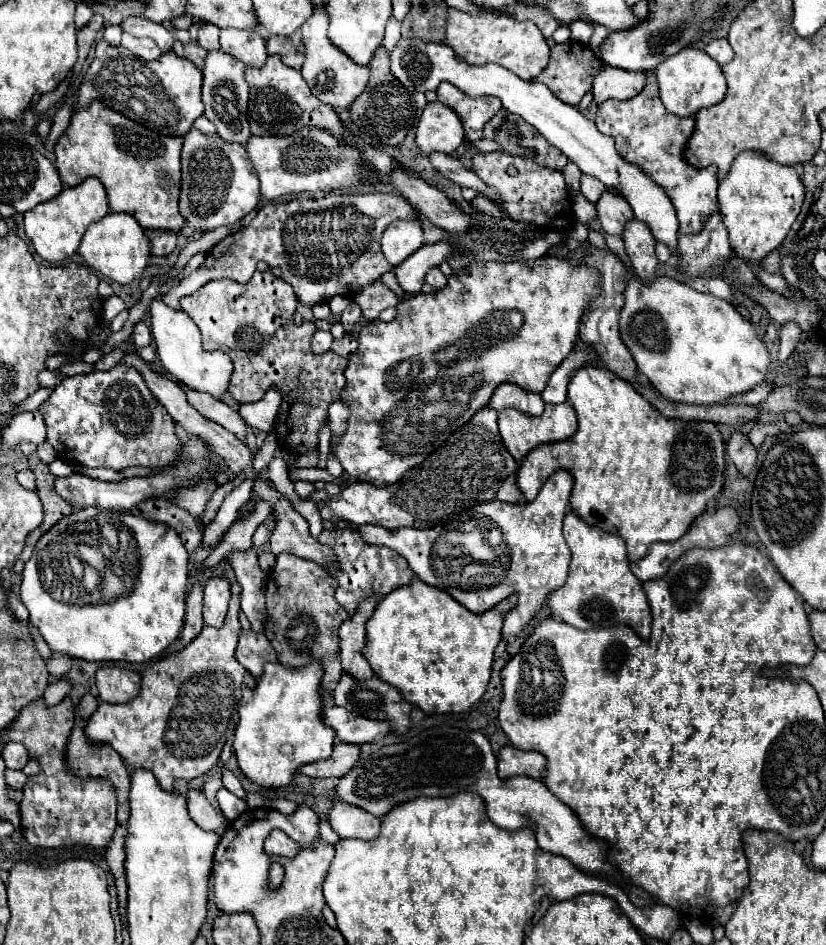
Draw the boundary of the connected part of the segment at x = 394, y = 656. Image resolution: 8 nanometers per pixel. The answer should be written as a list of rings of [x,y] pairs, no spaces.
[[[417,576],[405,584],[389,592],[375,608],[373,616],[367,620],[367,644],[361,654],[371,664],[373,672],[387,684],[395,686],[403,698],[419,706],[427,714],[447,714],[447,712],[465,712],[473,706],[483,692],[487,690],[493,652],[501,640],[501,624],[505,614],[513,608],[515,598],[509,598],[485,614],[473,614],[465,610],[457,600],[453,600],[443,590],[421,582]]]

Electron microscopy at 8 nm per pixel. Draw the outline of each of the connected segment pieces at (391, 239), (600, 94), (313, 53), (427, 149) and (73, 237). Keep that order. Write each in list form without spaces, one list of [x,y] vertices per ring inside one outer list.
[[[415,220],[393,222],[381,238],[381,248],[391,266],[399,266],[405,258],[419,250],[423,244],[423,228]]]
[[[605,66],[593,80],[593,102],[599,106],[609,98],[631,100],[645,86],[645,74],[629,74],[627,70],[613,70]]]
[[[315,8],[313,16],[301,26],[301,42],[305,46],[305,62],[303,62],[301,74],[307,80],[313,96],[319,98],[323,104],[331,108],[349,108],[353,100],[365,90],[369,82],[369,68],[357,66],[349,56],[341,54],[341,50],[335,50],[335,46],[329,46],[327,18],[329,16],[323,12],[323,8]]]
[[[441,102],[425,106],[417,124],[417,146],[423,154],[451,154],[463,144],[463,126],[453,110]]]
[[[87,178],[75,188],[65,188],[57,198],[35,206],[33,210],[25,212],[25,236],[31,240],[35,252],[47,262],[61,262],[67,260],[77,252],[81,236],[85,234],[87,226],[101,220],[109,212],[105,188],[97,178]]]

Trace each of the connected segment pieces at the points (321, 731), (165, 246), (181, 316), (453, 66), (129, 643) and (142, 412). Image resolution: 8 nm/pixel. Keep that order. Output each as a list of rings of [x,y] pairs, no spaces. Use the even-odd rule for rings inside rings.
[[[279,662],[265,664],[265,674],[257,682],[257,686],[253,689],[246,686],[242,688],[239,724],[233,740],[233,750],[241,772],[261,790],[273,790],[273,788],[289,786],[299,766],[329,758],[335,736],[333,736],[333,730],[329,730],[329,726],[321,722],[321,706],[323,702],[321,702],[321,664],[319,662],[311,662],[301,670],[285,670]]]
[[[147,230],[147,236],[151,240],[151,254],[153,256],[167,256],[173,252],[177,234],[165,232],[165,230]]]
[[[161,300],[151,302],[151,334],[157,346],[157,356],[163,364],[163,368],[183,382],[187,388],[197,390],[197,392],[207,392],[213,398],[221,400],[223,394],[227,392],[229,378],[233,374],[233,364],[231,358],[225,356],[221,350],[203,350],[201,346],[201,332],[197,330],[195,322],[181,310],[173,312],[169,306],[165,306]]]
[[[401,38],[397,42],[397,46],[389,52],[389,58],[391,58],[391,74],[409,92],[429,92],[429,90],[435,90],[441,82],[451,82],[453,86],[457,86],[461,92],[465,92],[471,98],[497,96],[503,102],[505,110],[521,116],[525,122],[535,126],[553,146],[557,146],[571,162],[575,162],[583,174],[595,176],[607,188],[609,186],[619,188],[621,196],[633,208],[635,218],[645,222],[651,228],[655,240],[667,244],[671,248],[671,252],[677,254],[675,244],[679,238],[679,234],[677,234],[679,222],[675,218],[675,210],[673,210],[673,204],[669,202],[667,194],[655,182],[651,182],[645,172],[641,172],[637,166],[631,166],[629,162],[619,158],[613,138],[601,134],[597,130],[595,122],[585,118],[575,106],[569,106],[569,104],[557,100],[555,94],[545,84],[521,80],[519,76],[505,70],[503,66],[467,64],[453,52],[451,46],[423,42],[419,38]]]
[[[85,508],[77,510],[65,518],[61,518],[49,532],[45,532],[29,562],[23,570],[23,582],[21,582],[21,600],[29,610],[29,622],[39,630],[51,652],[81,658],[89,662],[149,662],[155,656],[159,656],[173,640],[177,640],[183,618],[185,618],[185,592],[187,592],[187,578],[189,578],[189,554],[177,536],[175,530],[161,522],[151,522],[141,516],[133,516],[129,512],[111,512],[111,510],[99,510],[99,508]],[[69,538],[75,542],[75,538],[91,540],[99,538],[105,540],[111,546],[113,558],[123,566],[125,574],[119,580],[121,586],[115,590],[111,588],[109,596],[101,594],[95,596],[97,600],[89,600],[87,594],[81,598],[73,598],[71,592],[71,566],[67,560],[69,554]]]
[[[125,362],[115,364],[111,370],[105,370],[105,372],[91,372],[91,374],[85,374],[85,376],[63,378],[55,386],[51,396],[41,404],[39,410],[43,412],[43,418],[45,418],[45,424],[47,424],[47,442],[55,448],[57,456],[59,458],[61,456],[71,456],[79,464],[83,464],[85,468],[113,468],[113,470],[125,470],[125,468],[131,468],[131,466],[151,466],[151,468],[157,466],[157,468],[161,468],[161,466],[167,466],[169,462],[173,462],[177,458],[177,452],[181,452],[181,440],[175,434],[175,422],[169,418],[167,410],[157,402],[157,398],[151,394],[151,390],[147,388],[143,376],[137,374],[137,370],[133,366],[125,366]]]

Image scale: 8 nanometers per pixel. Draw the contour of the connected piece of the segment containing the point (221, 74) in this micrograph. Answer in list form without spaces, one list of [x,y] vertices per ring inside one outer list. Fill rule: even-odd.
[[[217,50],[209,52],[205,58],[203,68],[203,104],[205,104],[205,116],[217,126],[217,134],[227,142],[245,144],[251,136],[249,124],[247,124],[247,100],[249,100],[249,86],[245,82],[245,66],[237,62],[233,56]]]

